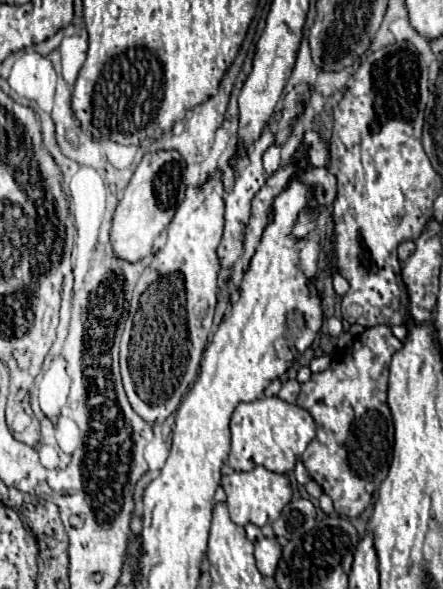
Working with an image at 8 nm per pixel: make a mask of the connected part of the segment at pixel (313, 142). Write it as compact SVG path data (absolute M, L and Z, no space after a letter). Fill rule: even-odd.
M305 132L305 138L303 138L303 148L309 148L309 162L313 166L325 166L327 164L327 144L323 142L323 138L317 134L317 132Z

